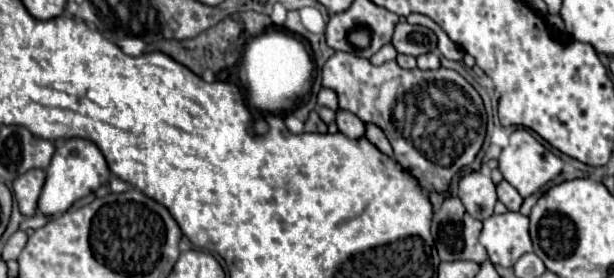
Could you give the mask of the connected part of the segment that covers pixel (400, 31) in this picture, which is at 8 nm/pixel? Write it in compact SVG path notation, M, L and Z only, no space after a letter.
M407 21L397 23L391 45L397 49L397 53L405 55L423 55L437 49L437 37L431 29L421 25L411 25Z

